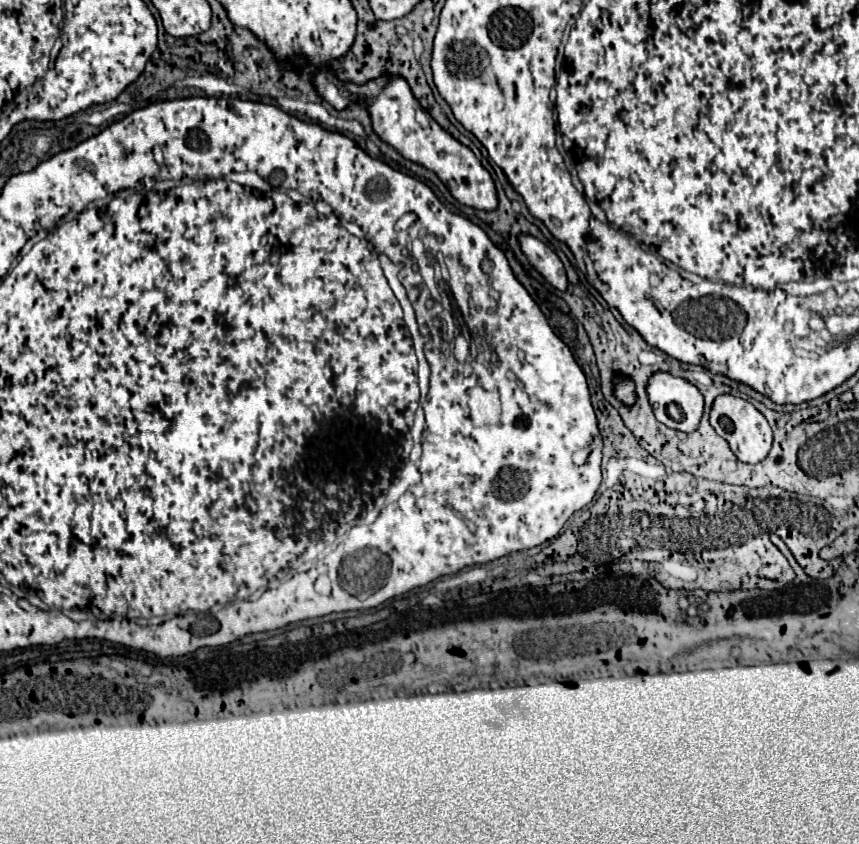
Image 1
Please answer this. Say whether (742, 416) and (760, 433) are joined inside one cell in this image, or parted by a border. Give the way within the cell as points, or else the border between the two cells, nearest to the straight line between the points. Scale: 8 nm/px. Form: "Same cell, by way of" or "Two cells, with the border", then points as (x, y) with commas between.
Same cell, by way of (750, 426)

